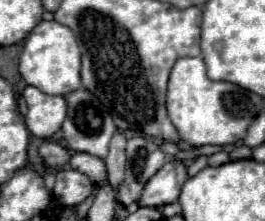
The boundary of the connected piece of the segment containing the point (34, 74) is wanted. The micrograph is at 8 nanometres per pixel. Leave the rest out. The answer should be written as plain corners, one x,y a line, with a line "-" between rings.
49,20
37,24
31,30
23,46
23,52
19,56
19,72
27,84
45,90
45,94
69,96
73,90
81,86
79,70
81,70
81,50
77,46
73,32
67,26

